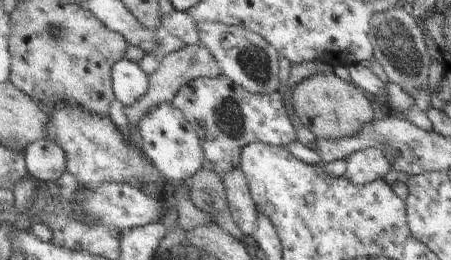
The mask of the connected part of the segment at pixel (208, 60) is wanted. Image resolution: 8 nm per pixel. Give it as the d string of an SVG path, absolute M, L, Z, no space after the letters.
M185 45L178 51L173 51L161 57L161 66L159 70L149 77L149 82L151 84L151 90L147 92L145 98L141 98L135 106L124 107L124 114L133 126L139 127L139 122L141 118L151 110L151 108L157 108L159 104L163 102L172 102L183 86L187 86L193 80L198 78L217 78L221 76L223 70L221 68L220 62L217 60L211 51L204 45Z

